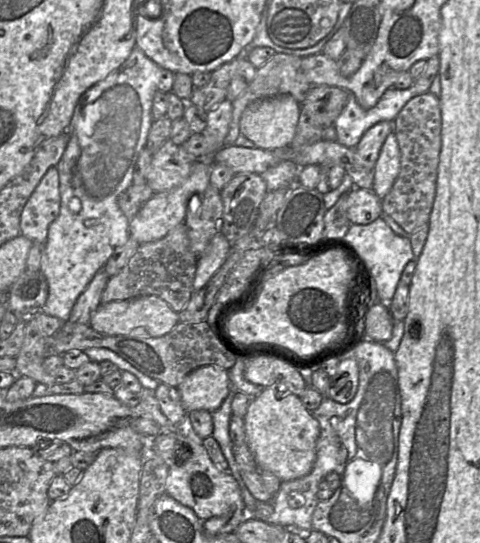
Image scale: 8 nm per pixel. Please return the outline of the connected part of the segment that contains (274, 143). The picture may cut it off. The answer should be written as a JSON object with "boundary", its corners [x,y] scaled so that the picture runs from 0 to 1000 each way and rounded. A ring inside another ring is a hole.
{"boundary":[[[606,175],[533,184],[502,212],[500,245],[535,273],[565,276],[604,269],[625,201],[625,190]]]}

